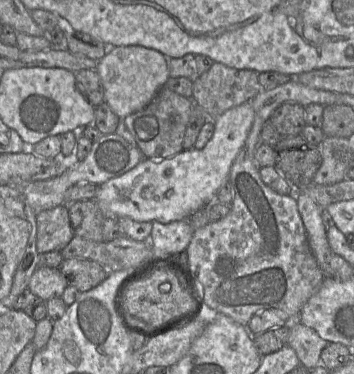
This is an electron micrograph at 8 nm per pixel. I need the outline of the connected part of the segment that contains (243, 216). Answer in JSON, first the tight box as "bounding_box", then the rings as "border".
{"bounding_box":[186,78,338,326],"border":[[[291,78],[289,82],[274,89],[261,90],[249,102],[254,109],[255,119],[246,142],[230,169],[229,182],[233,189],[233,200],[229,213],[222,219],[195,229],[186,249],[189,269],[196,281],[203,286],[205,306],[218,314],[232,318],[243,326],[248,325],[255,314],[268,309],[280,309],[292,319],[297,319],[303,306],[318,291],[326,276],[309,246],[296,196],[281,195],[262,181],[255,152],[262,143],[261,130],[277,107],[286,102],[297,103],[304,107],[310,104],[337,105],[338,93],[308,87]]]}

